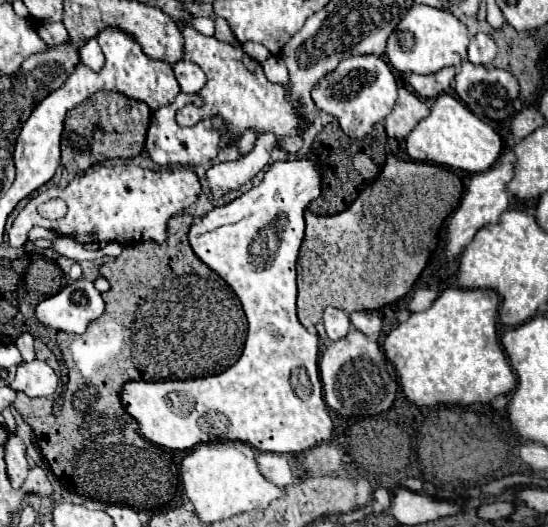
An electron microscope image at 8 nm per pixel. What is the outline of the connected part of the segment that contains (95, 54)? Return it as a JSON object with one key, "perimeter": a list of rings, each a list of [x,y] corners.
{"perimeter":[[[95,38],[89,40],[89,42],[79,50],[79,56],[81,56],[81,62],[83,62],[85,66],[89,66],[91,70],[101,70],[101,68],[103,68],[105,58],[103,58],[103,52],[101,52],[101,48],[99,48],[99,44],[97,44]]]}

